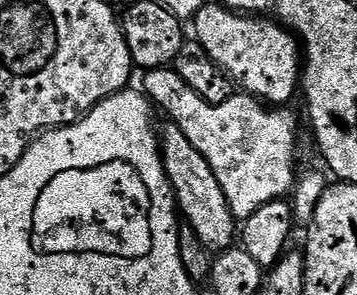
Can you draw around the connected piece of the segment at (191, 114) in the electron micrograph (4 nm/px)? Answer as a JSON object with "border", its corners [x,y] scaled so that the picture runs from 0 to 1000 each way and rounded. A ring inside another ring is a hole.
{"border":[[[482,227],[415,237],[403,261],[406,325],[448,380],[454,369],[473,393],[465,400],[482,420],[501,427],[513,458],[524,458],[524,471],[535,471],[541,495],[557,508],[557,525],[591,553],[591,580],[602,580],[602,607],[613,607],[613,634],[625,634],[625,661],[636,661],[655,736],[683,742],[714,729],[725,702],[807,671],[824,651],[838,600],[835,576],[821,576],[832,559],[832,410],[807,383],[807,366],[756,363],[695,322],[658,322],[636,336],[636,349],[594,356],[546,322],[546,308],[501,268]]]}

